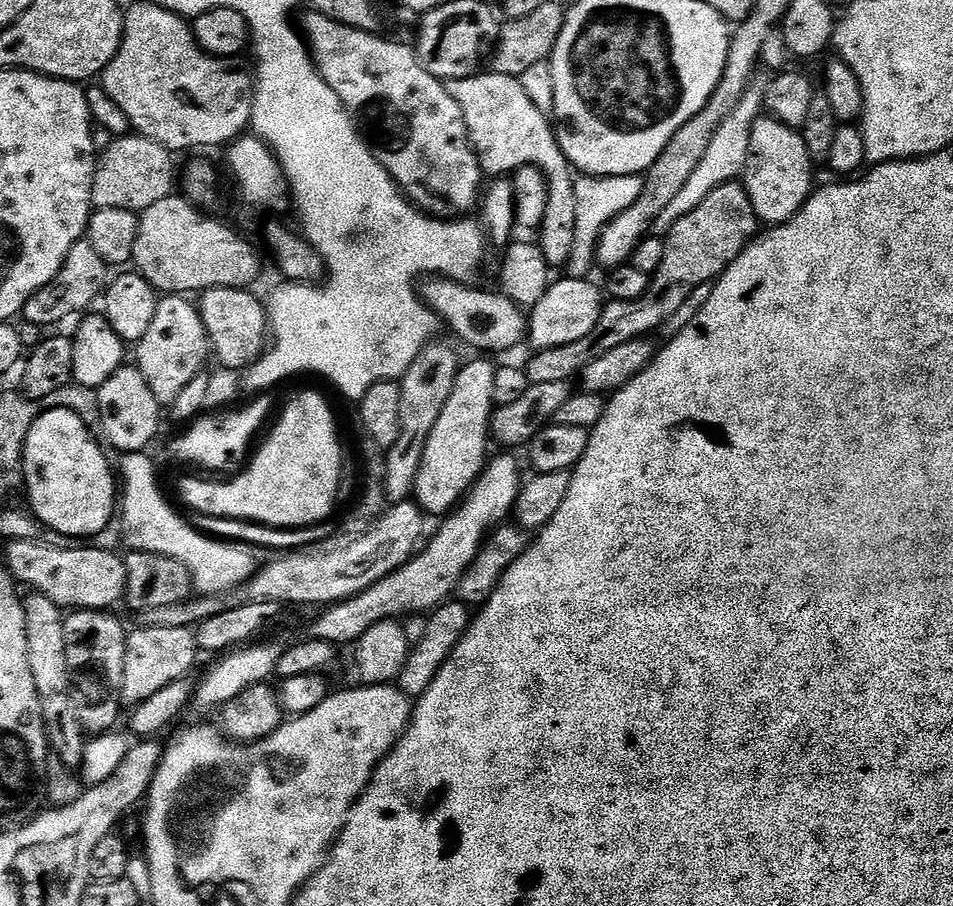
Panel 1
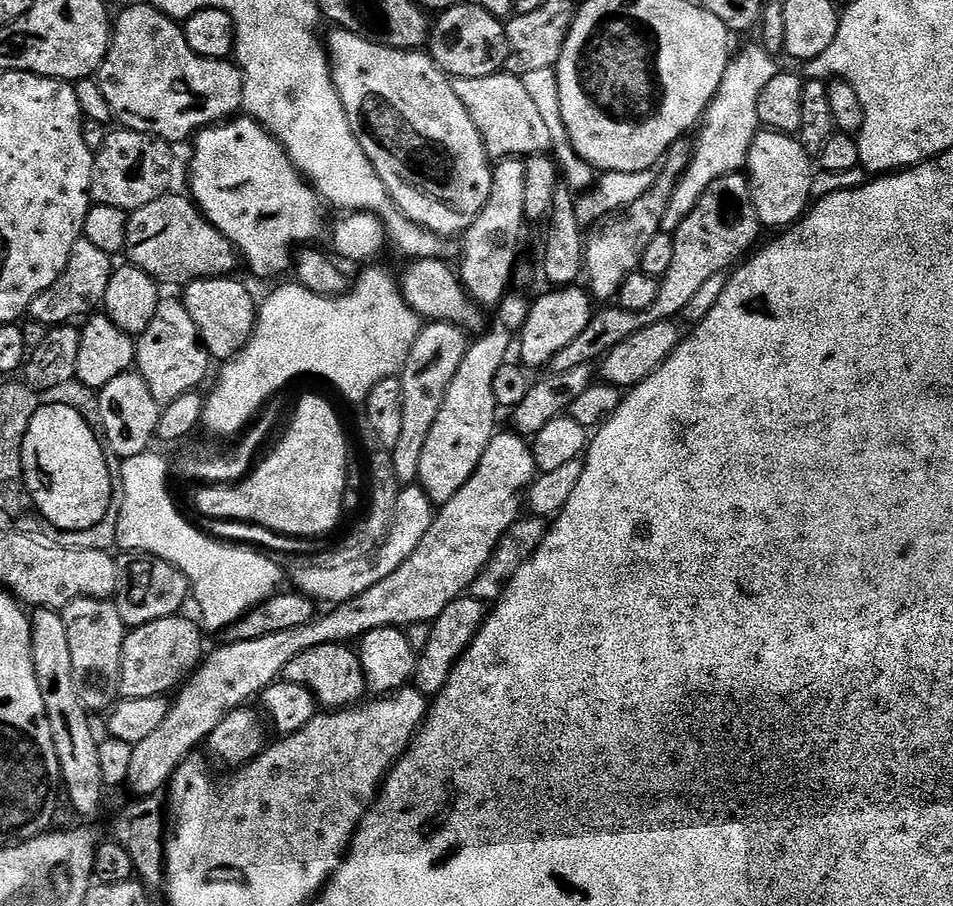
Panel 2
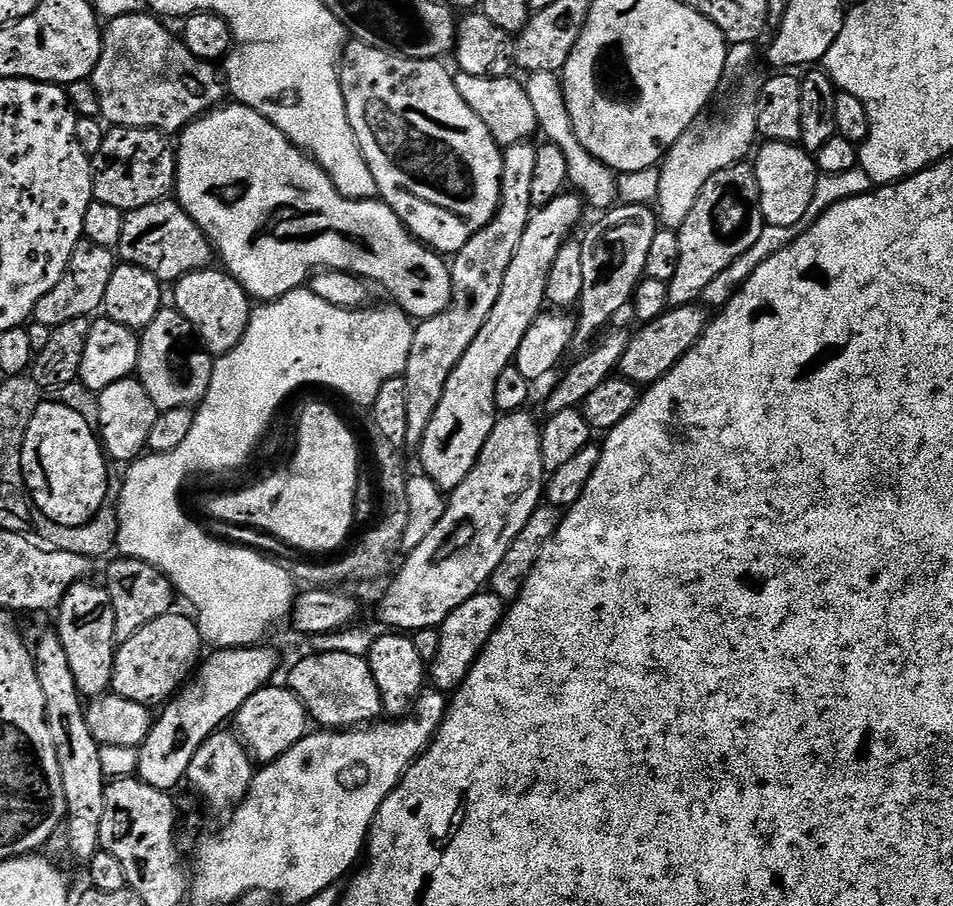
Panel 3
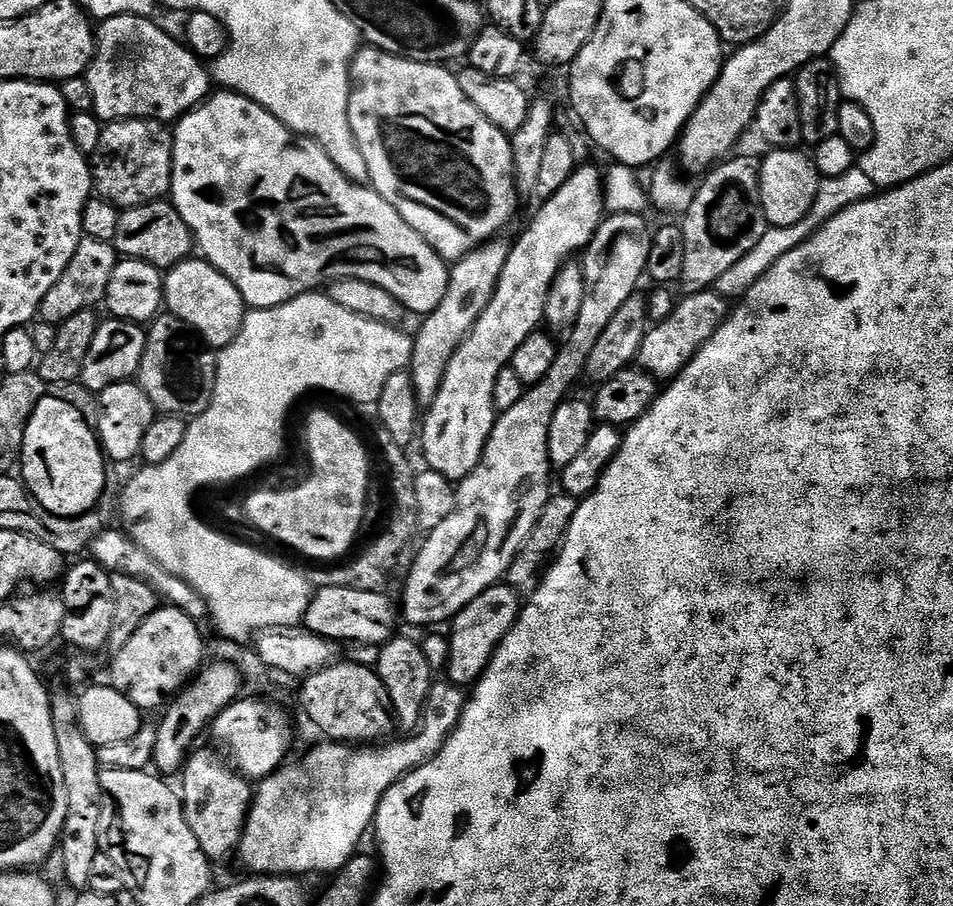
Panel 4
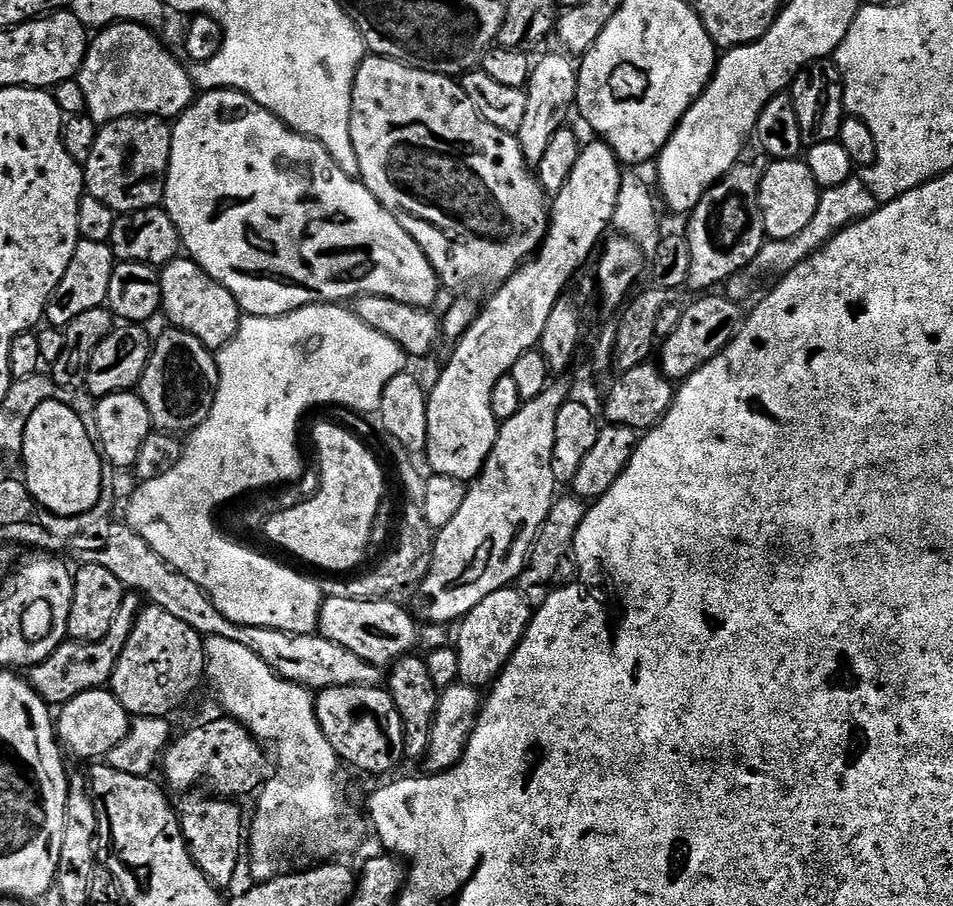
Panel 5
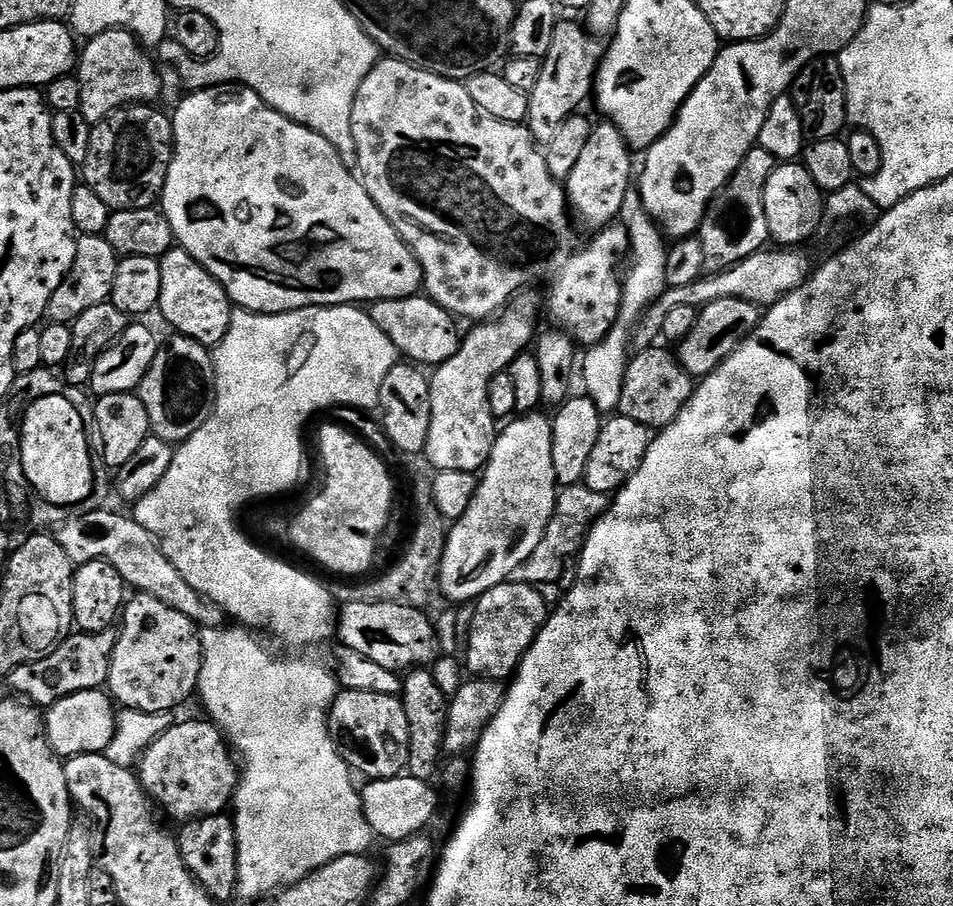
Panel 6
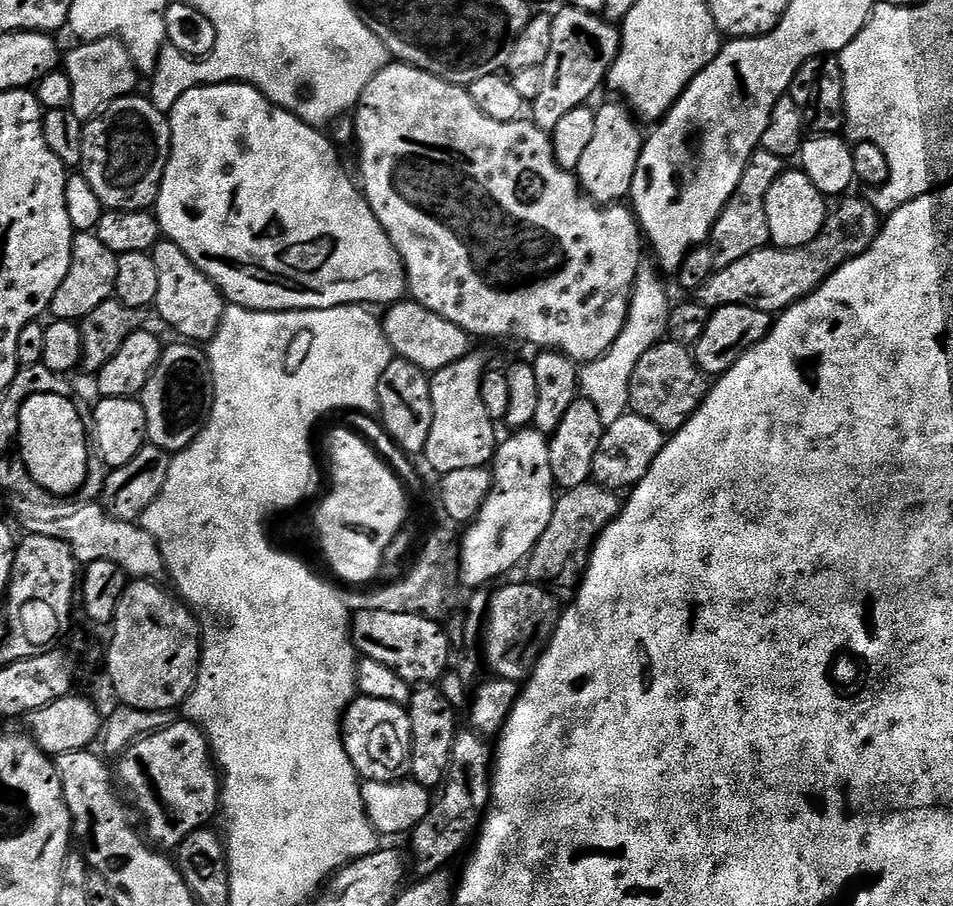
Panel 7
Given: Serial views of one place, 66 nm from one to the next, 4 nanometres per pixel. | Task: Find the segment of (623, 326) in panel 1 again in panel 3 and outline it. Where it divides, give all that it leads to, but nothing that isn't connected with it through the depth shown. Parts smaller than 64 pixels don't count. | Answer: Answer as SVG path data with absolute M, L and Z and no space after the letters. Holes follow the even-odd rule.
M745 162L730 166L726 170L718 170L718 174L711 176L706 182L706 186L702 186L702 190L694 202L694 210L690 210L690 214L686 214L686 222L678 231L680 234L678 247L682 249L682 254L678 254L678 271L668 283L668 302L673 308L697 303L701 299L699 296L731 264L738 263L763 238L764 232L766 233L755 167L751 163Z

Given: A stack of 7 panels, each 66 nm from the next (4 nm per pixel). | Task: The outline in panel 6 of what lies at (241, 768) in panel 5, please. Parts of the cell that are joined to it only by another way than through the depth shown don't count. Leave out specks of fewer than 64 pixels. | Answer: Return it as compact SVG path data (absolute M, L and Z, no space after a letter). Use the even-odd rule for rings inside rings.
M207 718L201 720L184 720L173 723L166 734L162 734L151 746L140 755L138 775L140 785L157 805L160 804L179 822L203 820L205 816L218 816L224 808L233 803L236 787L240 784L241 769L237 757L220 727Z

